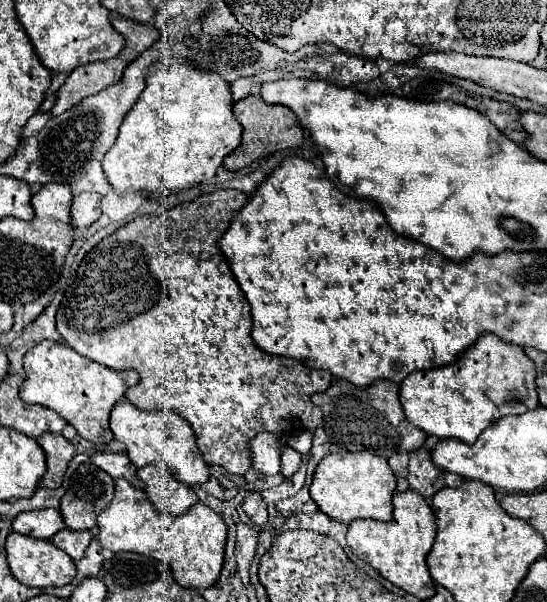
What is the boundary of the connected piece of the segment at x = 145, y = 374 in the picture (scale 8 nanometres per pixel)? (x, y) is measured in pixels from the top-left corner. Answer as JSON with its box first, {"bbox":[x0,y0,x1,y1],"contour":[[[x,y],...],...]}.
{"bbox":[56,190,332,476],"contour":[[[218,190],[212,194],[204,194],[200,198],[196,198],[194,202],[176,206],[172,210],[164,210],[158,216],[138,216],[136,220],[132,220],[130,224],[118,228],[114,234],[110,234],[108,238],[104,238],[98,246],[94,246],[82,260],[78,272],[76,272],[76,280],[74,284],[64,292],[62,304],[56,312],[56,326],[60,336],[64,338],[64,342],[68,346],[72,346],[76,352],[80,352],[82,356],[86,356],[88,360],[94,360],[102,366],[110,366],[116,370],[124,370],[124,368],[132,368],[140,374],[140,384],[134,388],[128,388],[125,397],[138,408],[142,410],[174,410],[176,414],[180,414],[182,418],[186,418],[194,430],[198,448],[204,456],[204,460],[208,464],[218,464],[222,468],[226,468],[230,474],[240,474],[244,476],[250,468],[252,462],[252,450],[250,450],[250,440],[260,434],[260,432],[278,432],[278,434],[292,434],[298,430],[308,430],[314,432],[318,426],[322,426],[322,412],[318,406],[312,404],[312,394],[316,392],[324,392],[330,382],[332,382],[332,374],[326,370],[310,370],[308,366],[304,366],[302,362],[294,360],[294,358],[284,358],[284,356],[274,356],[268,354],[264,350],[260,350],[250,336],[252,330],[252,316],[250,316],[250,304],[246,300],[246,296],[242,294],[230,264],[226,262],[226,256],[220,252],[218,240],[224,236],[226,228],[230,228],[234,216],[248,204],[250,196],[240,192],[240,190]]]}

